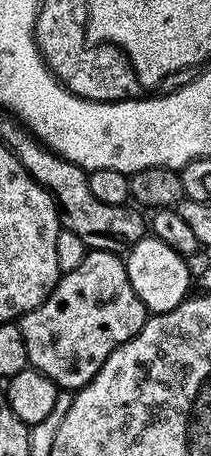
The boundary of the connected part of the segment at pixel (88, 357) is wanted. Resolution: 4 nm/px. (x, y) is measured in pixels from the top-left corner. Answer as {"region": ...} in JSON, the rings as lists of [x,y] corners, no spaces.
{"region":[[[91,249],[84,260],[76,264],[76,268],[65,271],[59,277],[54,289],[35,310],[28,310],[21,315],[20,325],[26,345],[26,357],[29,365],[51,378],[55,386],[63,391],[77,392],[93,380],[96,372],[100,372],[104,360],[108,360],[117,346],[132,340],[132,336],[140,332],[147,317],[146,306],[140,296],[136,296],[128,280],[125,261],[121,257],[117,258],[110,250]]]}

